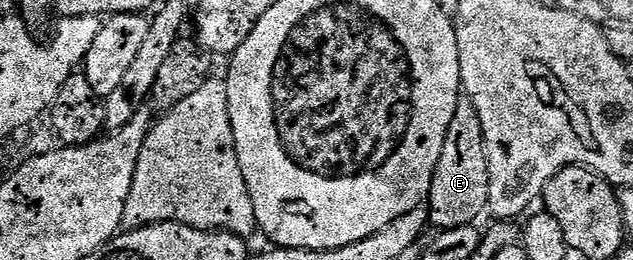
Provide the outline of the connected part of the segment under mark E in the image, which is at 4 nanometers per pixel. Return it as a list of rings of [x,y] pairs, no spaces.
[[[462,99],[456,107],[456,115],[452,115],[452,123],[444,139],[444,151],[432,179],[428,198],[428,221],[438,231],[473,225],[482,212],[487,212],[489,204],[490,176],[480,115],[472,102]]]

